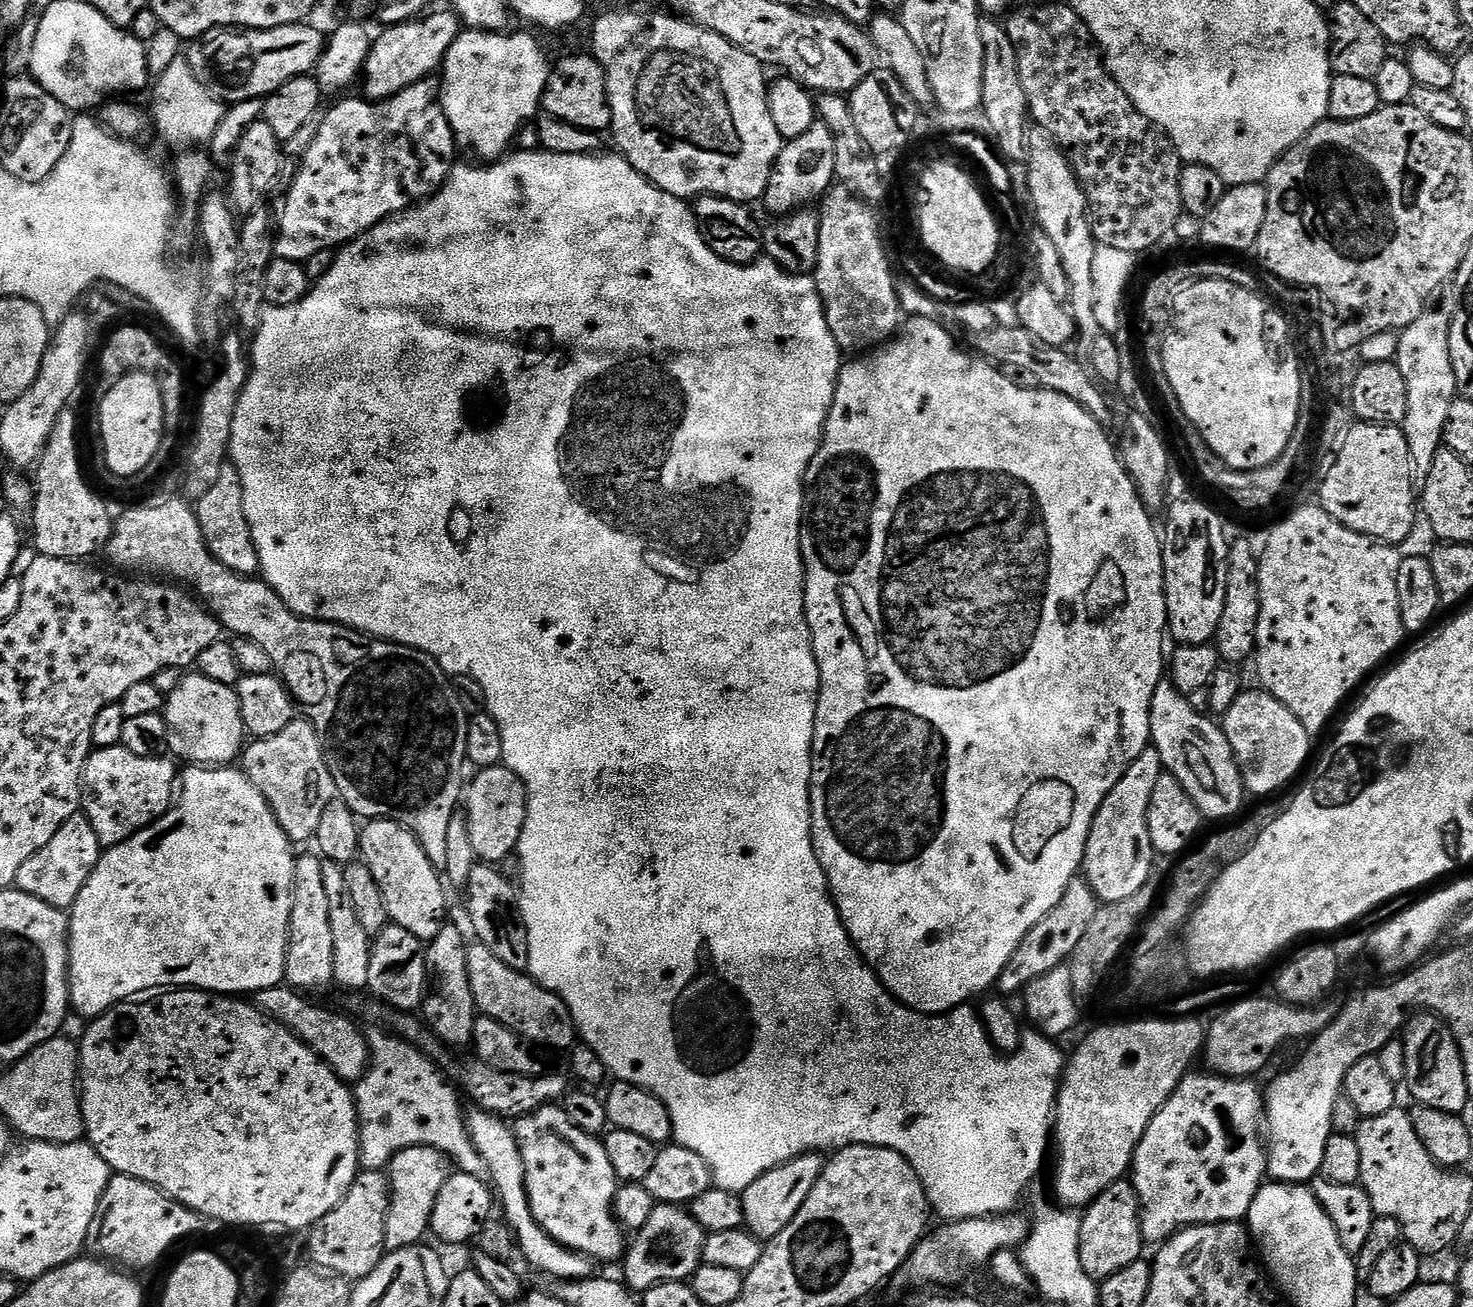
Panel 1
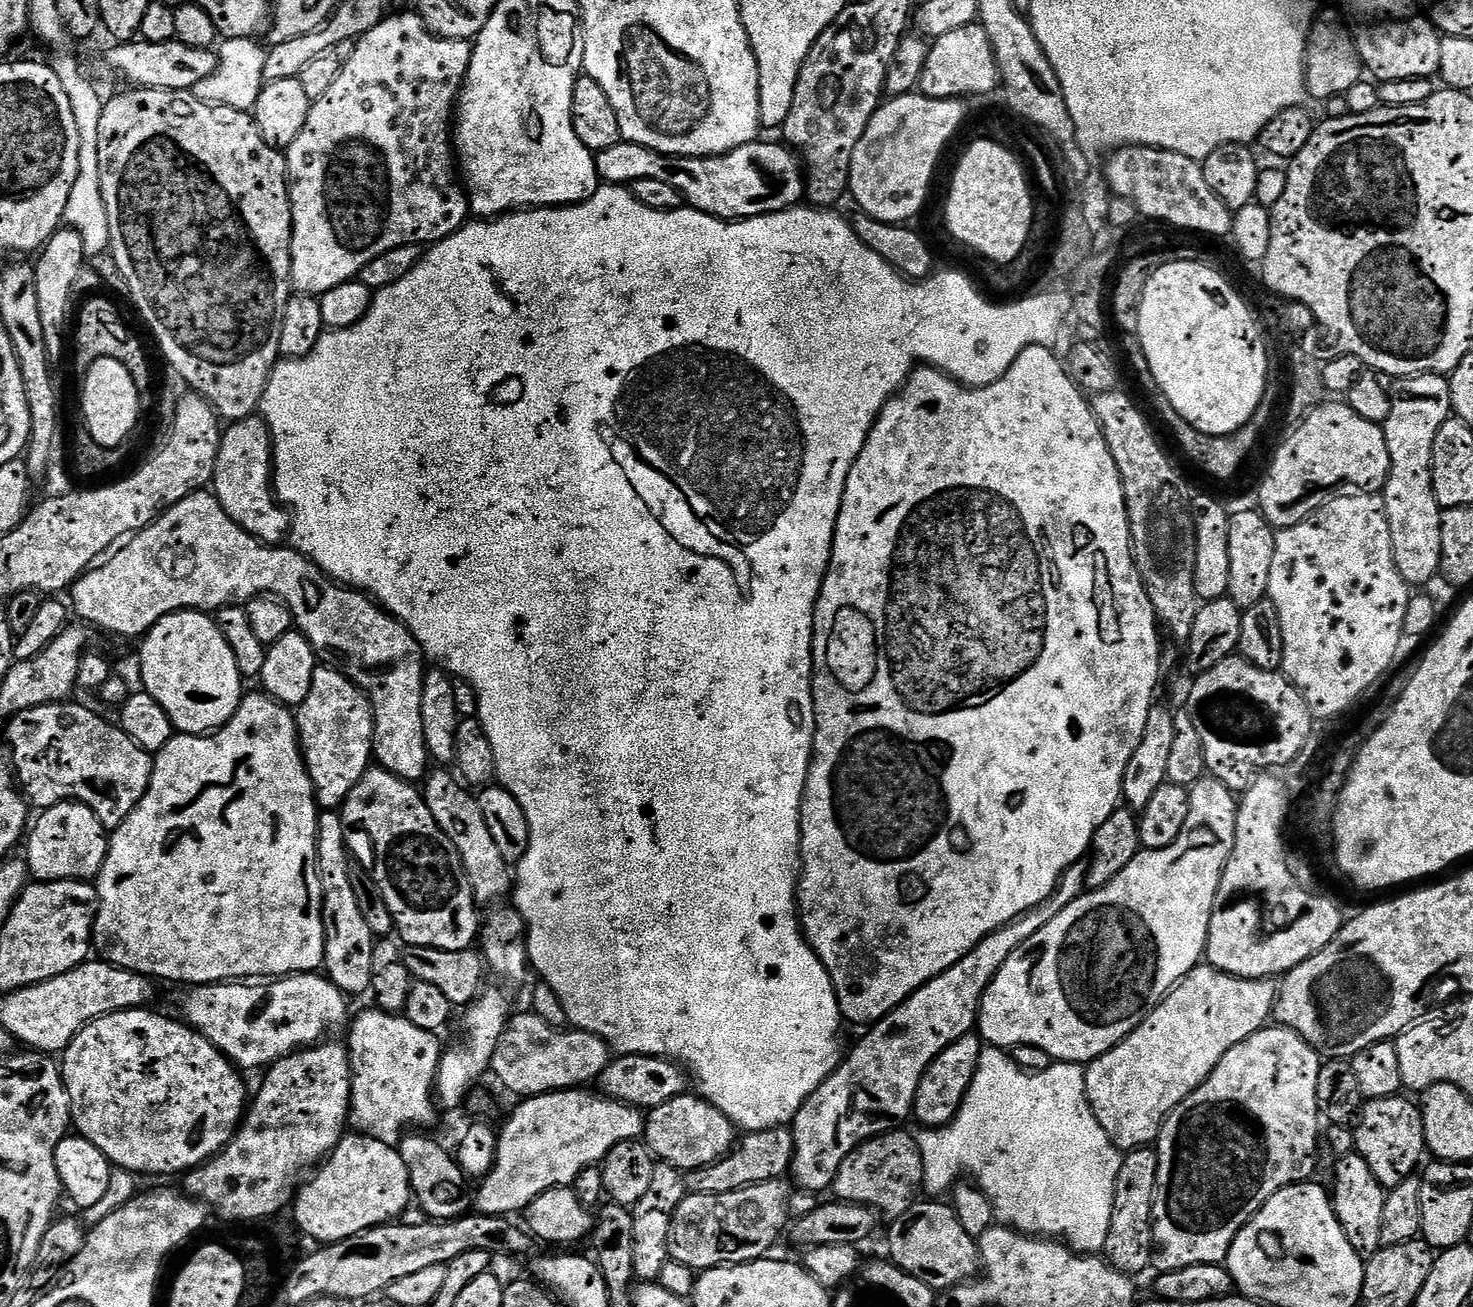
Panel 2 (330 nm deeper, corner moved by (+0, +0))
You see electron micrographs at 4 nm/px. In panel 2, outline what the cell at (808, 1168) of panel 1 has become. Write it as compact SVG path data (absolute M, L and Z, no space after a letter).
M1084 862L1067 868L1062 874L1060 883L1052 891L1052 896L1046 898L1046 902L1014 918L1009 924L994 930L986 938L982 938L982 942L978 942L978 946L974 946L974 950L970 950L966 958L954 962L950 970L938 974L930 982L923 984L909 1000L904 1000L889 1016L883 1016L877 1024L871 1025L865 1031L868 1033L853 1046L852 1053L849 1056L847 1053L841 1059L834 1074L830 1074L830 1078L826 1078L826 1082L822 1082L822 1086L818 1086L818 1090L810 1094L808 1101L800 1107L798 1114L792 1120L790 1127L794 1138L794 1158L790 1177L792 1176L793 1180L791 1183L793 1185L796 1183L795 1187L799 1191L827 1193L836 1180L842 1162L846 1162L846 1158L855 1148L859 1148L873 1136L895 1132L901 1126L907 1125L904 1123L913 1115L918 1084L922 1081L926 1069L948 1046L977 1027L980 999L983 998L984 991L988 989L992 979L998 974L998 970L1002 970L1006 958L1010 958L1010 954L1014 954L1014 950L1018 950L1020 944L1034 938L1034 934L1038 934L1038 930L1042 930L1042 926L1050 922L1050 918L1058 918L1058 914L1062 914L1062 910L1066 910L1070 902L1084 895L1087 872L1088 865Z

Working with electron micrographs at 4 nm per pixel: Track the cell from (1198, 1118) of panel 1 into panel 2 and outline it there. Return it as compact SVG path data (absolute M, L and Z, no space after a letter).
M1265 1026L1259 1028L1256 1033L1250 1038L1246 1038L1242 1042L1238 1042L1238 1046L1234 1046L1230 1050L1226 1050L1226 1054L1222 1058L1222 1062L1218 1062L1218 1066L1214 1066L1214 1070L1206 1078L1206 1082L1202 1082L1202 1086L1198 1086L1198 1090L1194 1090L1188 1095L1185 1100L1175 1110L1165 1118L1164 1125L1160 1131L1160 1138L1158 1141L1158 1151L1156 1157L1158 1158L1158 1182L1156 1183L1156 1197L1154 1198L1154 1206L1152 1207L1152 1238L1154 1241L1154 1268L1157 1273L1169 1272L1170 1270L1182 1270L1186 1266L1198 1266L1199 1264L1224 1264L1228 1259L1228 1251L1234 1242L1234 1238L1243 1228L1252 1221L1258 1214L1258 1210L1262 1210L1262 1206L1267 1202L1271 1196L1278 1194L1278 1190L1282 1190L1291 1184L1302 1184L1313 1179L1312 1176L1316 1172L1316 1147L1321 1147L1322 1144L1322 1117L1319 1110L1318 1098L1318 1076L1322 1065L1322 1057L1319 1052L1308 1045L1307 1042L1297 1032L1285 1028L1283 1026Z

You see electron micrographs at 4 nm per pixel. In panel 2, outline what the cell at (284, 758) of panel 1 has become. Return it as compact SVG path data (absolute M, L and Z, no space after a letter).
M318 666L314 670L314 682L310 682L310 694L306 694L294 715L296 734L300 737L304 764L316 792L316 803L324 810L339 809L350 790L358 786L373 759L374 722L368 693L337 668Z

